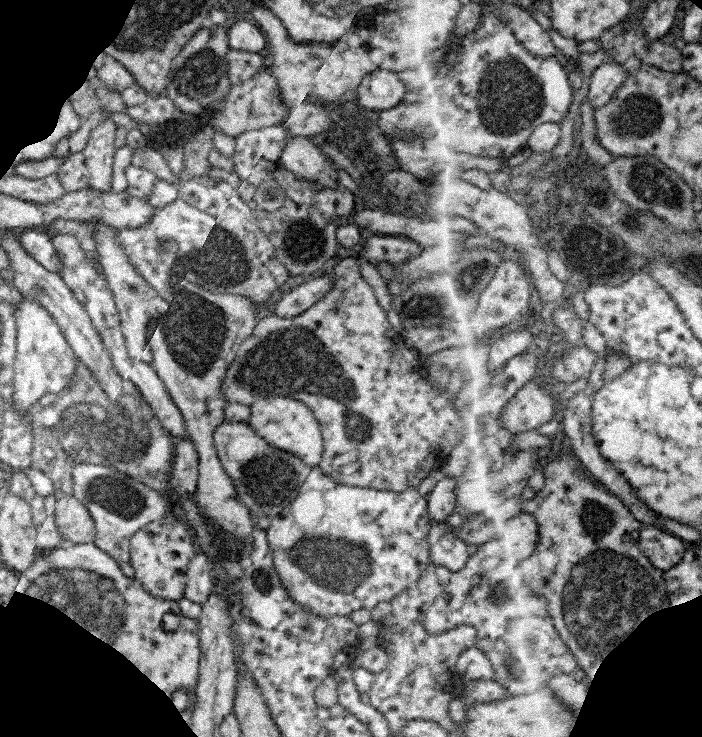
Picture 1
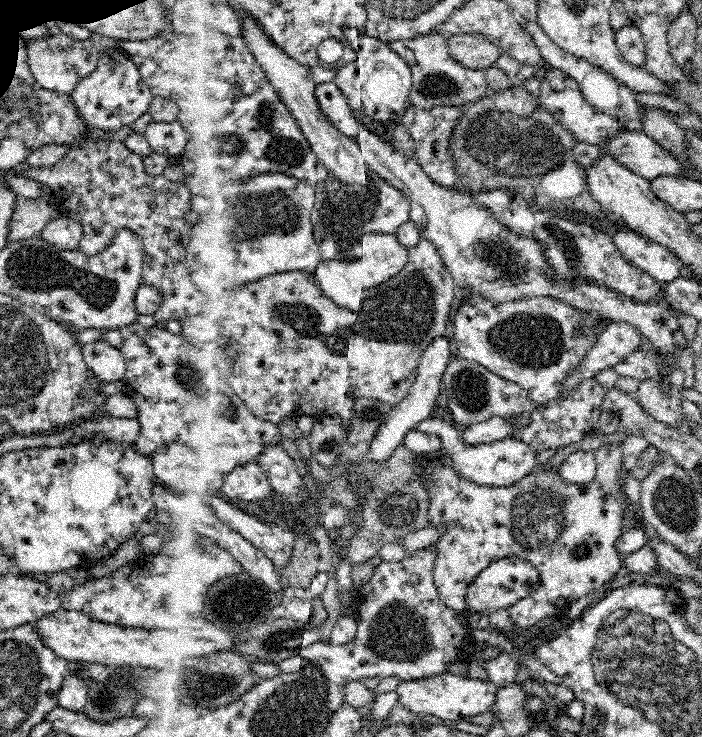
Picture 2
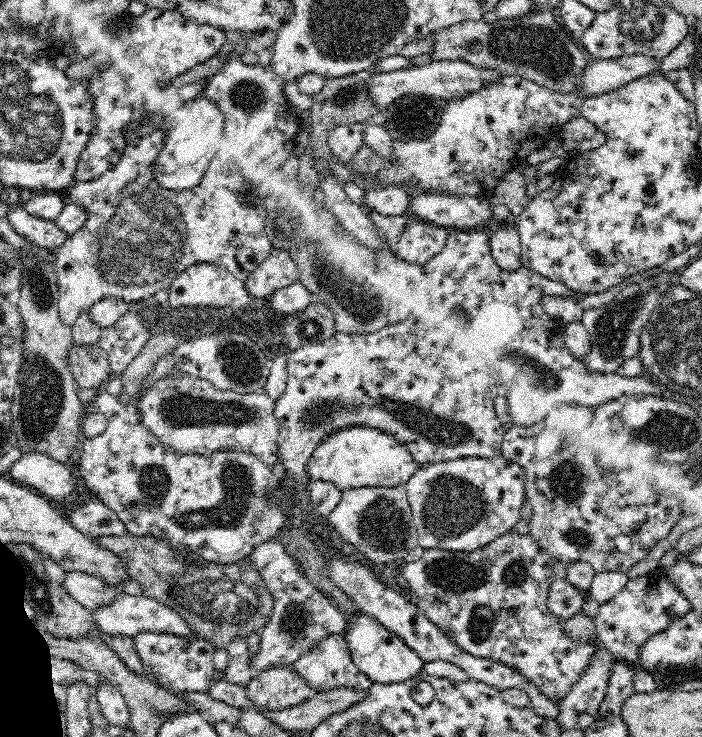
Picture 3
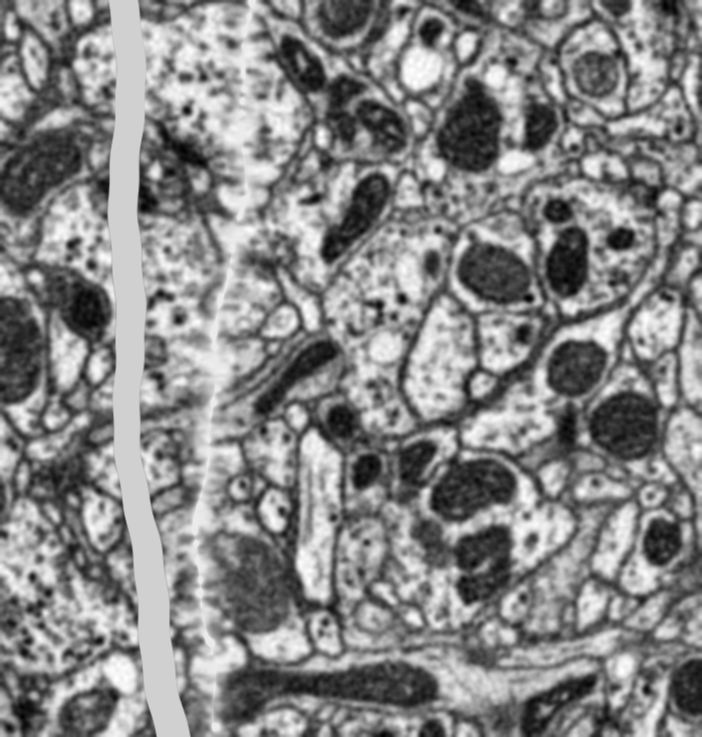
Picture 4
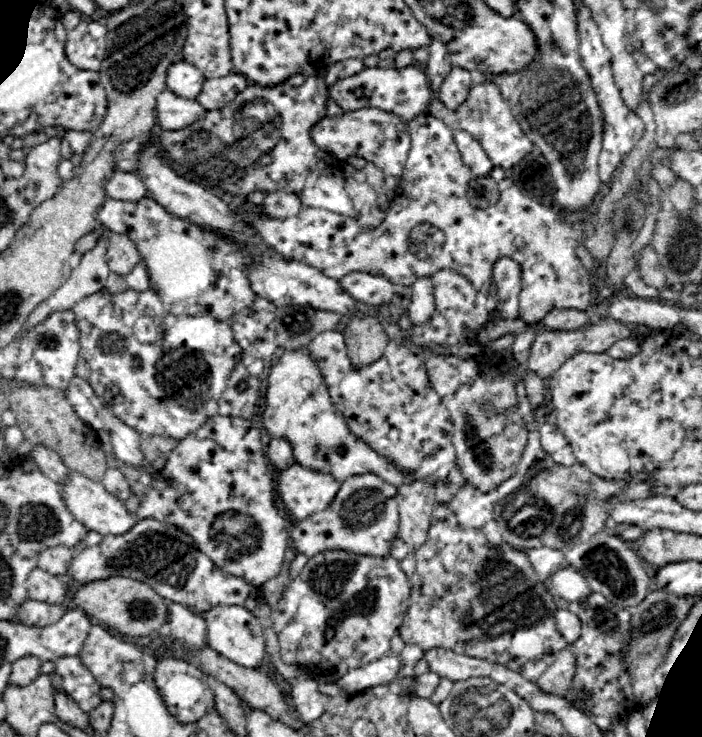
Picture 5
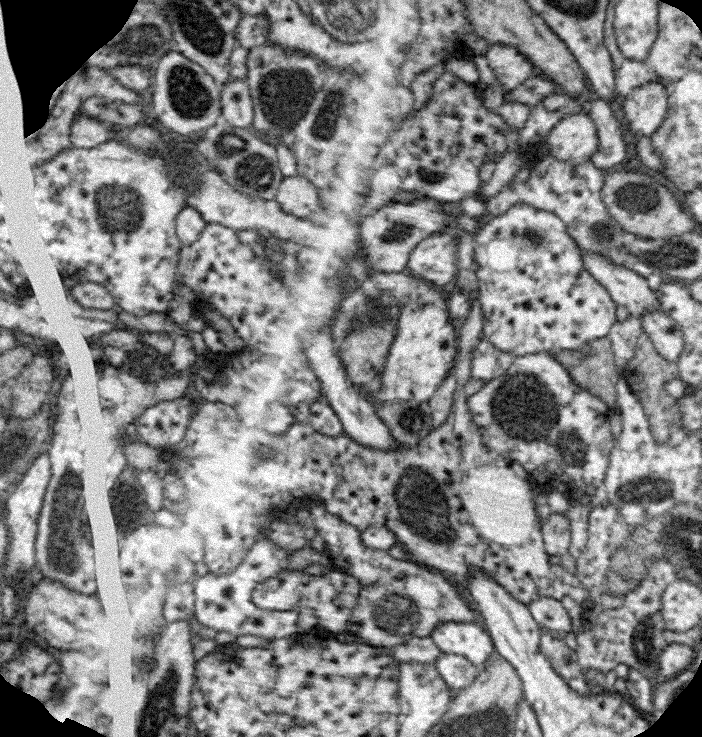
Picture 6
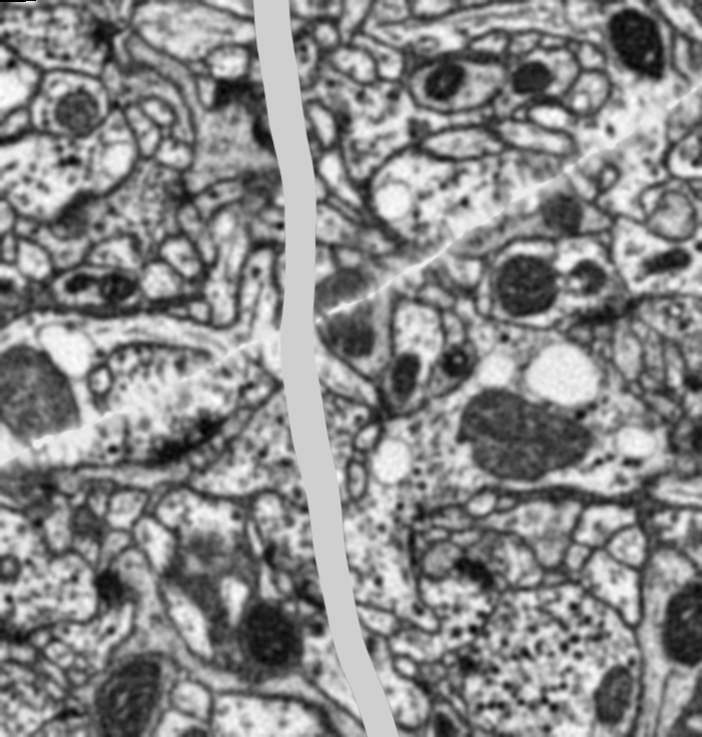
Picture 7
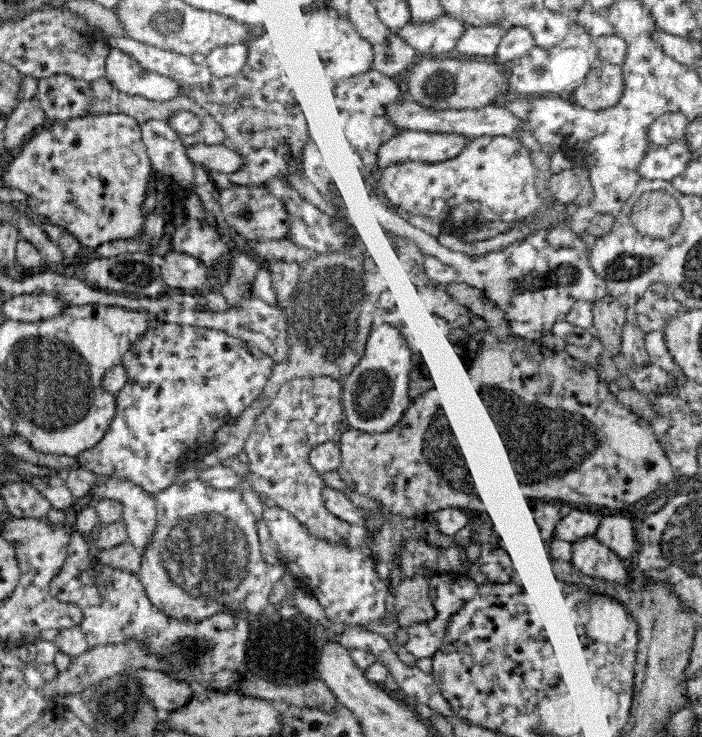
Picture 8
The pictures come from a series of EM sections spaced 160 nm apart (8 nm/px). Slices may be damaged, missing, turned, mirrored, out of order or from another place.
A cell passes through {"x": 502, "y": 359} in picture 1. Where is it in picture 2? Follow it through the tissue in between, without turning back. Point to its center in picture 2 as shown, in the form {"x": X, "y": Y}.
{"x": 247, "y": 483}

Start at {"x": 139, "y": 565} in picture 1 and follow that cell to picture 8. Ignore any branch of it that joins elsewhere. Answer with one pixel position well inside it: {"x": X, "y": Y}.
{"x": 261, "y": 110}

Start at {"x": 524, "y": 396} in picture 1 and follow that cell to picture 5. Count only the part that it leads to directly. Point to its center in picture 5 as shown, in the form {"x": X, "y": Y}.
{"x": 551, "y": 348}

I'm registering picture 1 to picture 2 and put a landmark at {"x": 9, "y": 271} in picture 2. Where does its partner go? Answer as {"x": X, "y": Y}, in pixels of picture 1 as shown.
{"x": 538, "y": 658}

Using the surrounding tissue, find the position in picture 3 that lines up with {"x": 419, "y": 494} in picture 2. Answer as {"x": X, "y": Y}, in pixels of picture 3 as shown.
{"x": 269, "y": 241}

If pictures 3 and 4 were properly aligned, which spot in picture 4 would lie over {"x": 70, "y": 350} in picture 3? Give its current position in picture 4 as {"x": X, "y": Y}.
{"x": 344, "y": 648}

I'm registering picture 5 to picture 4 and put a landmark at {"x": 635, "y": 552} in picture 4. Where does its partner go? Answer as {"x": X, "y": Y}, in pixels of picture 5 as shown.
{"x": 48, "y": 498}

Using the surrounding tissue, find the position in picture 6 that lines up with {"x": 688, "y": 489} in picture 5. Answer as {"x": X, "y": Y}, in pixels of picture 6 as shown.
{"x": 84, "y": 149}

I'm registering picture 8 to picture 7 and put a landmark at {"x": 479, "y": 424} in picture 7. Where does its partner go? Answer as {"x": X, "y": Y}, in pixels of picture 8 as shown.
{"x": 448, "y": 436}

